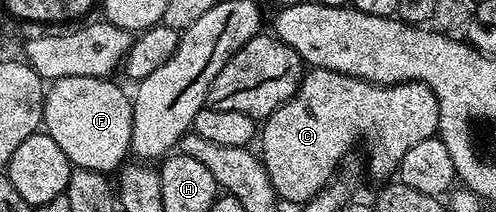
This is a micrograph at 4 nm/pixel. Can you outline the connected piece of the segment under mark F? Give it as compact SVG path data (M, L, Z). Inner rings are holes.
M101 76L61 78L46 89L43 98L43 123L48 136L65 150L65 158L76 168L88 168L108 174L114 173L128 159L131 152L131 131L133 130L132 97L127 96L114 84L114 79Z

